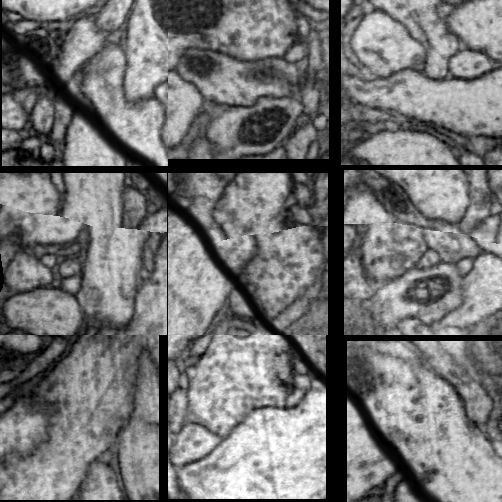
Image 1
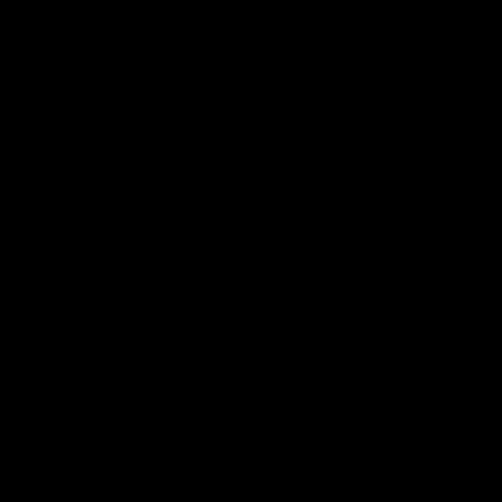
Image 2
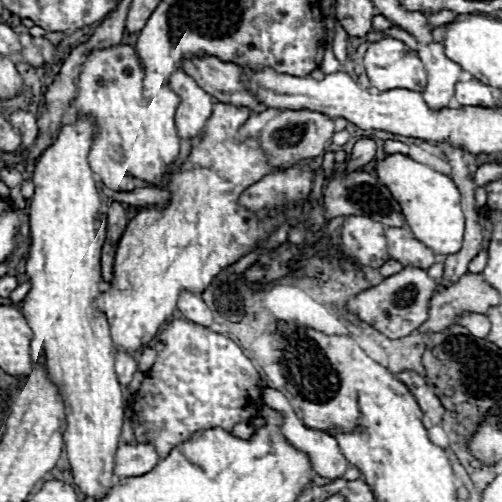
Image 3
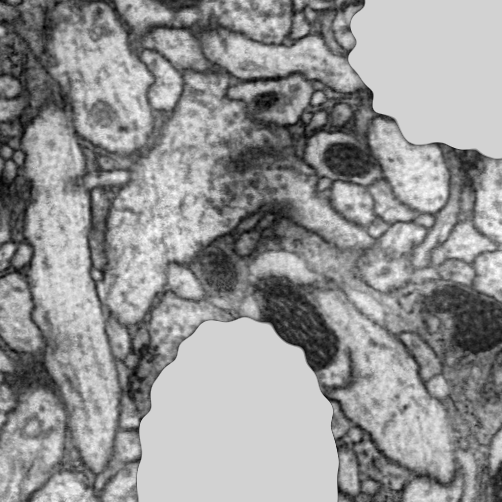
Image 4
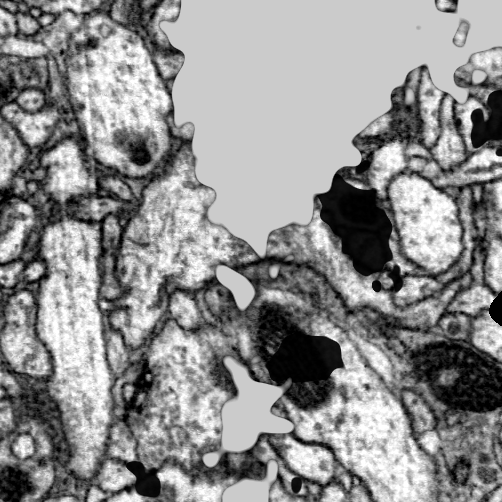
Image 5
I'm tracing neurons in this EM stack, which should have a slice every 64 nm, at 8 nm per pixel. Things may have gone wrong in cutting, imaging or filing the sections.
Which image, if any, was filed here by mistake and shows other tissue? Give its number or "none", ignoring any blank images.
none

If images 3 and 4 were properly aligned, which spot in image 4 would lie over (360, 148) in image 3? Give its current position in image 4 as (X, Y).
(336, 111)

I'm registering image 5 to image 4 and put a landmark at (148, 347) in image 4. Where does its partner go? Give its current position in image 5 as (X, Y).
(147, 377)

